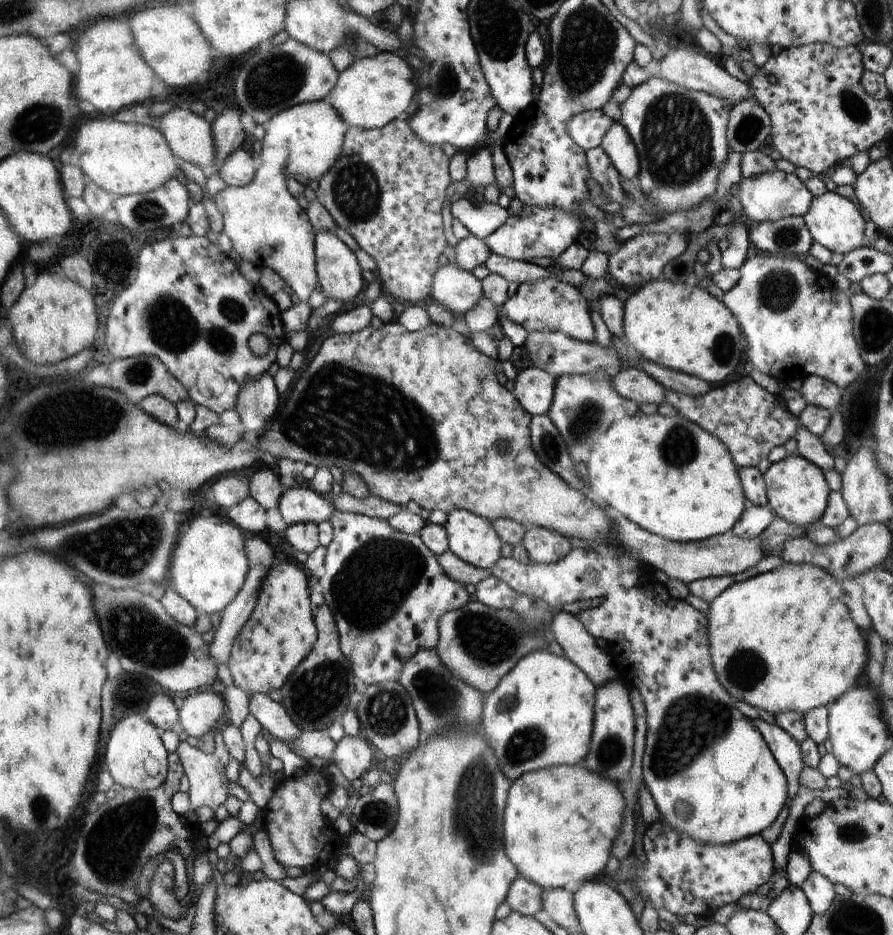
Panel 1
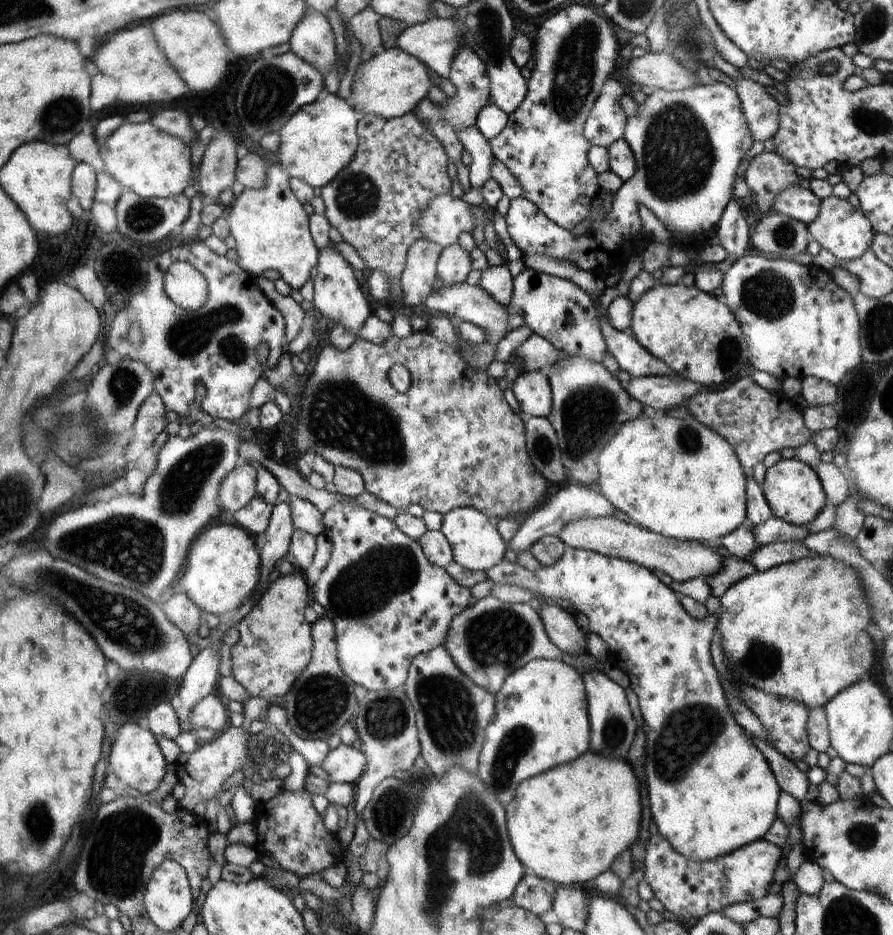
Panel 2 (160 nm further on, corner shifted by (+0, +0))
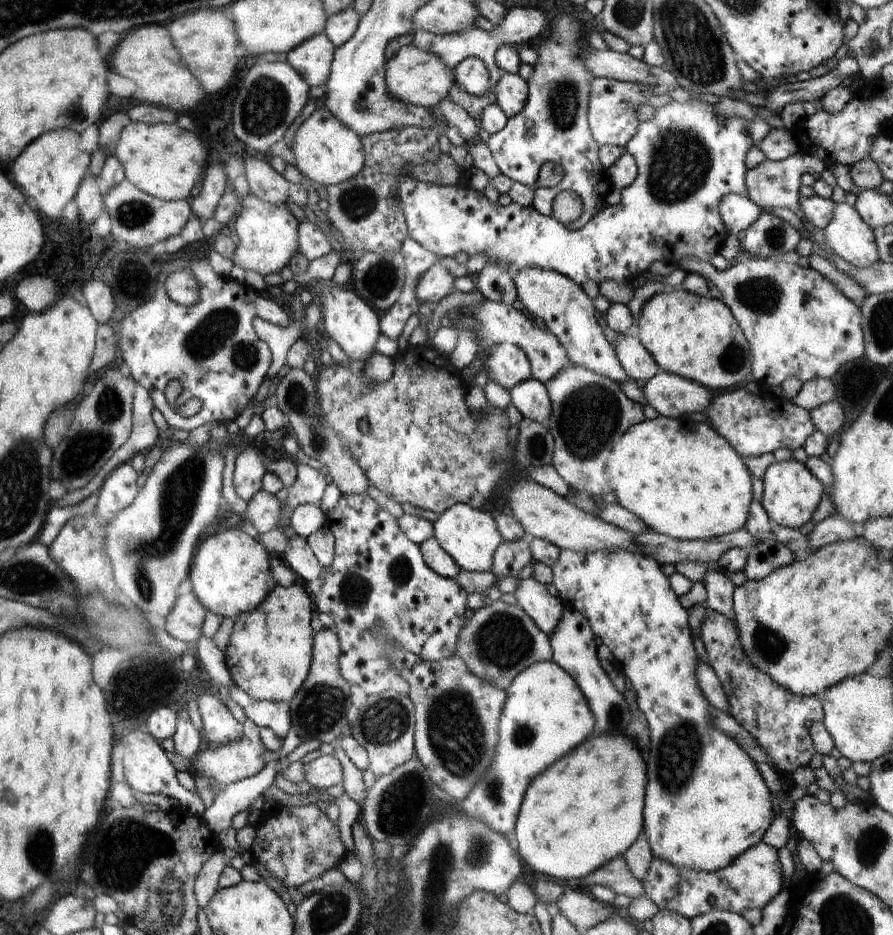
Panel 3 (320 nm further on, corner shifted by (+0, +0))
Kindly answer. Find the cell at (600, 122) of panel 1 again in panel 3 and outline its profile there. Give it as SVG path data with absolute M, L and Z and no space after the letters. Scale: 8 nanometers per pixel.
M604 77L594 78L589 88L587 119L589 129L594 140L602 145L614 145L625 147L630 139L638 132L641 120L637 117L637 111L641 106L648 105L648 98L654 86L646 83L626 82Z

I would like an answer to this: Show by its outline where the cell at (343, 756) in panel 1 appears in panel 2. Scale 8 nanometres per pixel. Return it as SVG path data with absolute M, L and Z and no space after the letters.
M344 744L330 749L321 767L328 773L330 783L355 784L363 774L366 757L362 750Z

